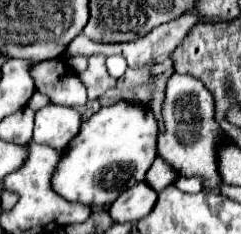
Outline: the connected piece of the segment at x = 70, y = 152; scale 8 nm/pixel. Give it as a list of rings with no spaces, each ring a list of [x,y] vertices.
[[[129,101],[101,107],[81,125],[79,135],[63,151],[63,159],[53,175],[53,189],[67,201],[97,207],[111,205],[125,189],[145,179],[157,157],[157,135],[159,125],[149,107]]]

